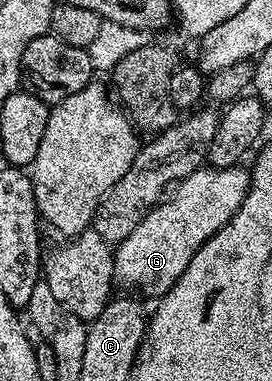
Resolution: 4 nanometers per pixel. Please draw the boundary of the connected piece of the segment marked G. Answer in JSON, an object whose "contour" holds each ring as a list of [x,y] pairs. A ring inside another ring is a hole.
{"contour":[[[202,166],[197,168],[187,178],[172,185],[171,191],[162,199],[161,203],[152,208],[149,213],[123,238],[121,244],[116,245],[113,253],[113,274],[118,285],[126,284],[129,288],[141,288],[140,295],[160,298],[175,286],[175,282],[187,270],[187,262],[233,217],[241,208],[243,198],[249,189],[249,174],[244,167],[210,168]]]}

